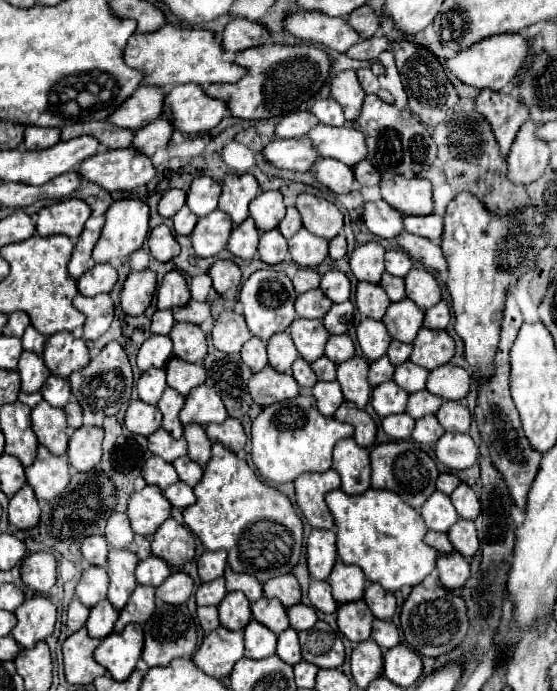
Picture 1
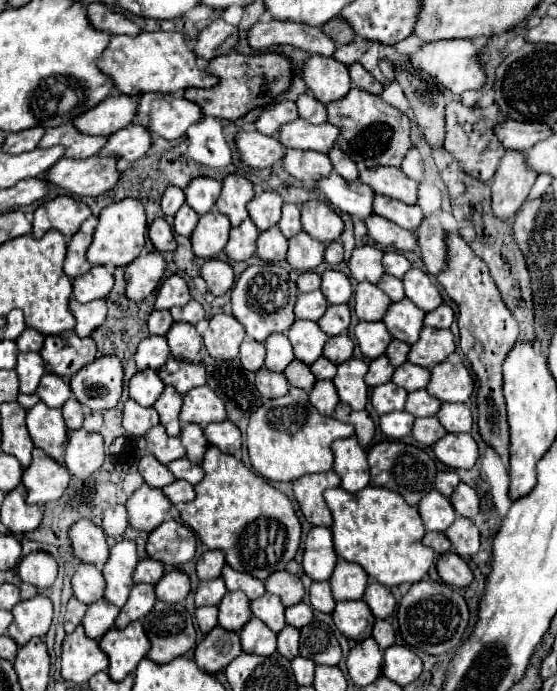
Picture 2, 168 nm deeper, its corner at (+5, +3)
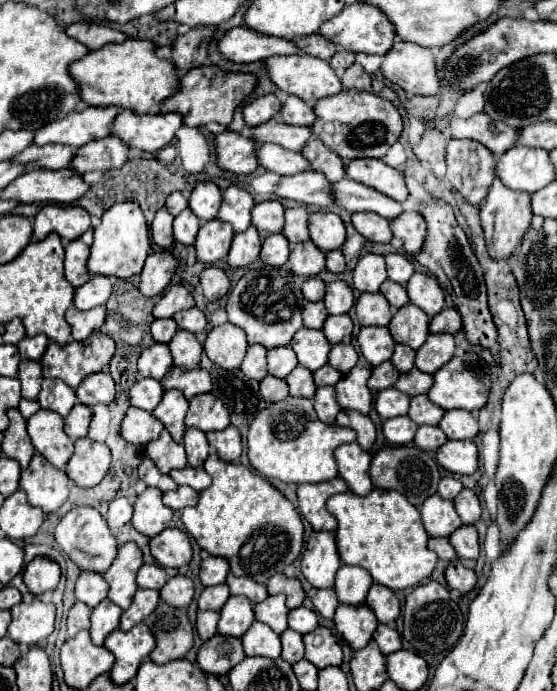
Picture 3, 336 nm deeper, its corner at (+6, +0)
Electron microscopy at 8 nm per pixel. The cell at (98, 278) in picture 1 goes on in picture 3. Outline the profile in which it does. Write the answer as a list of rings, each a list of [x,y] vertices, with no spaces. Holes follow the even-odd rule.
[[[92,276],[92,282],[80,286],[74,294],[74,306],[78,310],[90,310],[96,306],[104,306],[110,298],[112,282],[106,276]]]

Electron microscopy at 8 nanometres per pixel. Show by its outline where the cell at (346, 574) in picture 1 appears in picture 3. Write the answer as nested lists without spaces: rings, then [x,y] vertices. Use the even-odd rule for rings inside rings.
[[[342,564],[338,574],[336,574],[336,594],[338,594],[338,600],[342,604],[362,604],[366,600],[366,594],[372,586],[372,576],[368,574],[368,570],[360,568],[360,566],[348,566],[348,564]]]

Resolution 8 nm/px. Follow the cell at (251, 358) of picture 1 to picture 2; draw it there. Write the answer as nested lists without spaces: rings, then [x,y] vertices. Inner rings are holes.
[[[247,337],[241,343],[239,359],[241,359],[241,363],[243,363],[243,367],[247,371],[257,371],[263,365],[263,359],[265,359],[265,347],[263,347],[263,343],[257,343],[255,339]]]

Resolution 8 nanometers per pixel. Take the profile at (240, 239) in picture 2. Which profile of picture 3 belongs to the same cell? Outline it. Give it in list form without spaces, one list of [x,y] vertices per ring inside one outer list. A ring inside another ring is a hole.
[[[250,226],[246,232],[234,234],[232,248],[230,248],[226,260],[232,268],[244,268],[258,258],[260,246],[262,246],[262,242],[258,238],[258,232],[254,226]]]

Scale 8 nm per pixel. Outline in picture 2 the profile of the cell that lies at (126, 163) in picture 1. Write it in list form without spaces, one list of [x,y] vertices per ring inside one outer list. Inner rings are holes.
[[[93,155],[89,159],[61,159],[61,163],[53,165],[45,179],[51,185],[59,185],[75,195],[91,195],[97,197],[101,193],[111,191],[121,179],[121,171],[117,169],[117,157],[101,157]]]

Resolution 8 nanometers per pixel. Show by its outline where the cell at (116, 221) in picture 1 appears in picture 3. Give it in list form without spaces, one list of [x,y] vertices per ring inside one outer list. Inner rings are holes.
[[[136,202],[114,204],[102,214],[100,226],[94,228],[94,242],[92,242],[92,252],[88,258],[88,270],[90,274],[132,278],[142,272],[144,260],[152,250],[150,246],[152,246],[150,230],[148,230],[148,224],[140,206]]]

